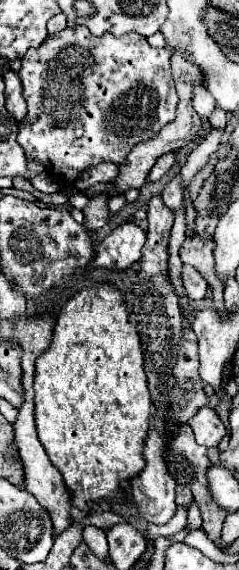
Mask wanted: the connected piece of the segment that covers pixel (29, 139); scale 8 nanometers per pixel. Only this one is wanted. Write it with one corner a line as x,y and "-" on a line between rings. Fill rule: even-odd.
65,28
53,36
47,36
39,48
29,48
23,56
19,70
23,82
23,96
27,100
27,116
19,126
17,142
25,148
25,156
31,162
39,162
61,184
73,184
81,172
101,162
123,164
129,150
153,138
167,122
175,118
177,92
173,88
169,48
153,48
147,38
139,34
125,34
115,38
103,34
93,38
87,28

